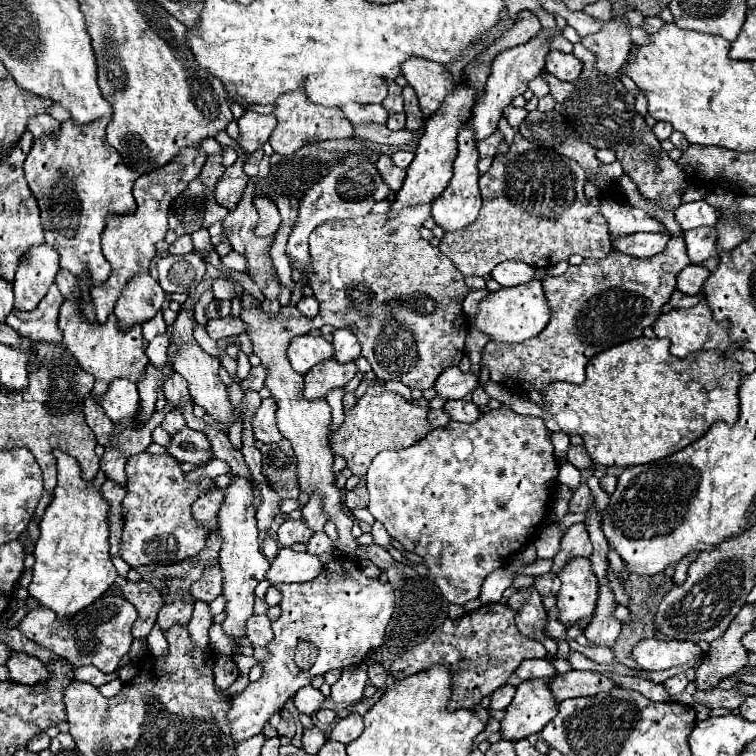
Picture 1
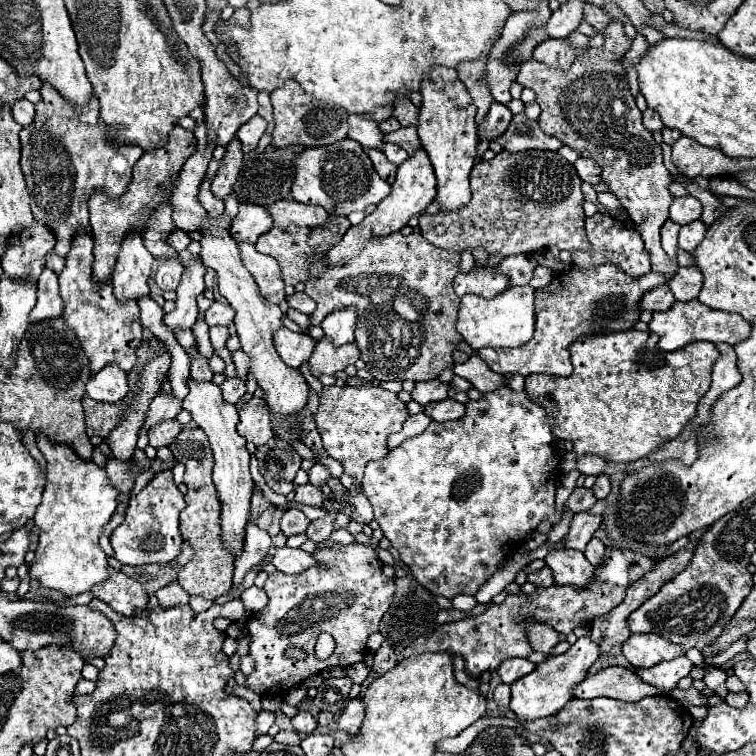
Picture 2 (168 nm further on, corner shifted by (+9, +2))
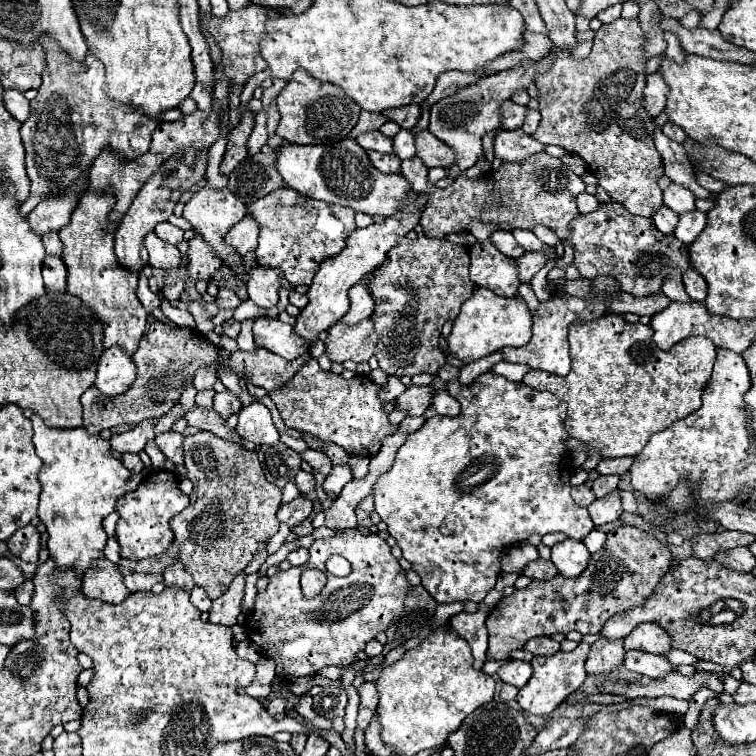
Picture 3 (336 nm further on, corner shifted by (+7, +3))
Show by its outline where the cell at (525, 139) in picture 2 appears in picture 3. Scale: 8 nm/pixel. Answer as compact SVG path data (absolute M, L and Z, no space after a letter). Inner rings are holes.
M501 129L495 135L495 157L499 157L505 163L523 161L539 151L545 151L545 145L535 141L531 135L525 135L521 129Z

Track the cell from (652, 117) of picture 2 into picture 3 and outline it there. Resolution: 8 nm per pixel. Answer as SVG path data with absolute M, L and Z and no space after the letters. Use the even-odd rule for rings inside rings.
M655 71L647 75L647 87L645 87L645 107L651 117L657 117L665 109L667 101L667 83L663 81L661 73Z

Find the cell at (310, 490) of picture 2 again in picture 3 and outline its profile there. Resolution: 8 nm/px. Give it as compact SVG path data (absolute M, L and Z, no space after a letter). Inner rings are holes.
M299 471L297 473L297 477L295 477L295 483L297 483L297 487L299 487L299 491L305 495L305 493L309 493L313 487L315 487L315 477L311 475L311 473L307 473L307 471Z

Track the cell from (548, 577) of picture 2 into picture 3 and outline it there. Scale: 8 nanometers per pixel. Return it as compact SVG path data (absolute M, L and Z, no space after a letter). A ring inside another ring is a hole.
M537 559L531 561L525 569L523 575L531 577L531 579L551 579L557 575L557 567L553 565L553 561L545 561L545 559Z

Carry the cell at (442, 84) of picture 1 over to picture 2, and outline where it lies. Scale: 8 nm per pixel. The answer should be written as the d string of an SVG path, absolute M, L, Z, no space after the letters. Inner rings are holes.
M433 66L421 82L421 108L419 108L419 138L423 148L427 150L431 164L437 174L437 198L439 210L453 212L467 206L471 198L469 190L469 172L475 164L477 156L477 124L475 124L475 112L471 96L467 94L465 86L457 80L457 74L453 68Z

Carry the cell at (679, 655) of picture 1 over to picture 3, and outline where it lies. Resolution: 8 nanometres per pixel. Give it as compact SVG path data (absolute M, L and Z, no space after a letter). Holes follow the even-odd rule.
M643 623L625 637L625 651L631 649L665 655L667 651L671 651L671 639L659 625Z

